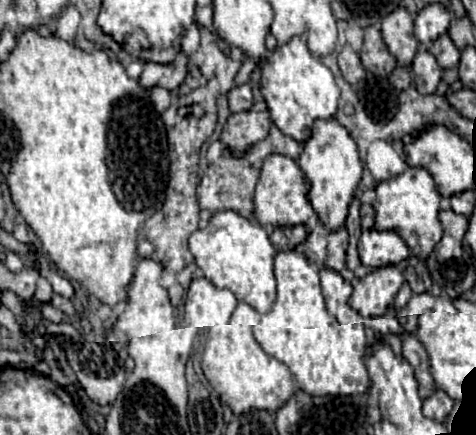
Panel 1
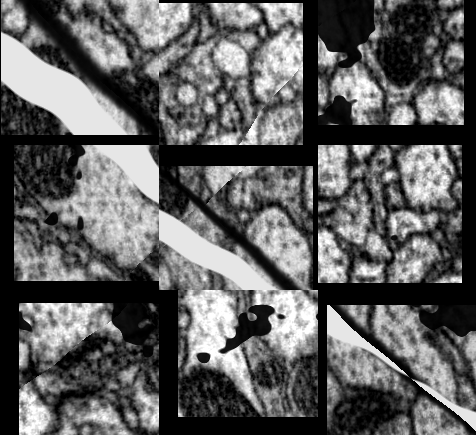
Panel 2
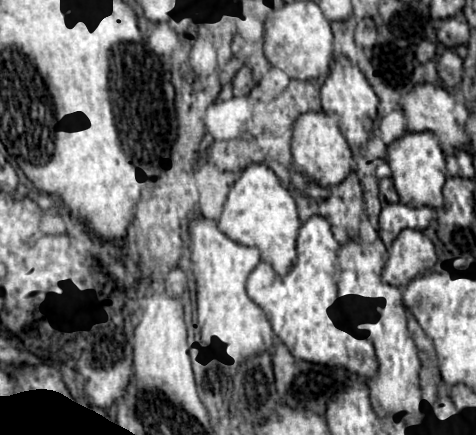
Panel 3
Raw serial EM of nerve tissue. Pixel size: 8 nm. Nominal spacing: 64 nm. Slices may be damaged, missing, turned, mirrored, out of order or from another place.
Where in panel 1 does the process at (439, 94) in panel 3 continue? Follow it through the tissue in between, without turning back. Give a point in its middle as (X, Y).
(451, 161)

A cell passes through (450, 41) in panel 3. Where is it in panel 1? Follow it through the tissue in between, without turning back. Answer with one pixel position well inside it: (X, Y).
(448, 56)

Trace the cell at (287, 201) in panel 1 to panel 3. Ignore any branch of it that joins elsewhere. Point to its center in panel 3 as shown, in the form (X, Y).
(319, 149)

